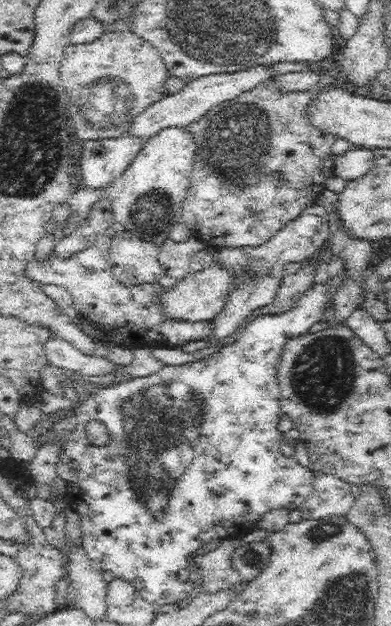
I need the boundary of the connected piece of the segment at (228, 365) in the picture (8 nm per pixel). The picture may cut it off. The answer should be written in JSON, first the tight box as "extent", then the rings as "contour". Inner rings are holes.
{"extent":[32,262,354,605],"contour":[[[344,262],[343,272],[339,276],[329,277],[325,284],[313,282],[282,313],[277,312],[272,315],[255,317],[255,320],[249,321],[245,327],[241,338],[235,340],[233,344],[224,345],[222,350],[217,352],[217,354],[211,354],[201,362],[163,368],[163,371],[157,372],[154,376],[135,377],[129,382],[121,382],[98,388],[88,396],[87,400],[83,400],[79,404],[79,407],[66,412],[67,416],[63,416],[61,420],[57,420],[45,434],[37,434],[37,436],[32,437],[38,449],[47,445],[57,449],[55,474],[57,479],[64,480],[67,483],[65,500],[69,502],[71,508],[74,508],[79,513],[81,521],[81,545],[89,555],[93,566],[101,569],[102,572],[110,570],[117,578],[126,578],[131,582],[135,582],[137,590],[141,592],[144,599],[153,605],[171,603],[173,600],[179,598],[189,601],[196,592],[195,588],[201,582],[200,572],[194,568],[194,563],[189,562],[197,550],[201,550],[205,544],[213,542],[215,538],[223,538],[225,536],[243,537],[255,528],[255,524],[259,518],[266,512],[274,511],[275,509],[285,509],[287,512],[295,509],[299,510],[300,506],[314,490],[314,476],[311,473],[311,467],[303,467],[293,456],[287,457],[279,451],[279,447],[287,438],[277,429],[282,413],[280,410],[280,388],[276,384],[276,363],[279,361],[280,350],[283,347],[285,338],[288,335],[303,334],[313,324],[321,322],[321,317],[325,314],[325,310],[333,304],[333,298],[335,298],[337,290],[349,278],[354,280],[354,273],[346,265],[346,262]],[[90,421],[101,422],[109,429],[111,440],[103,448],[94,448],[89,445],[85,426]]]}

